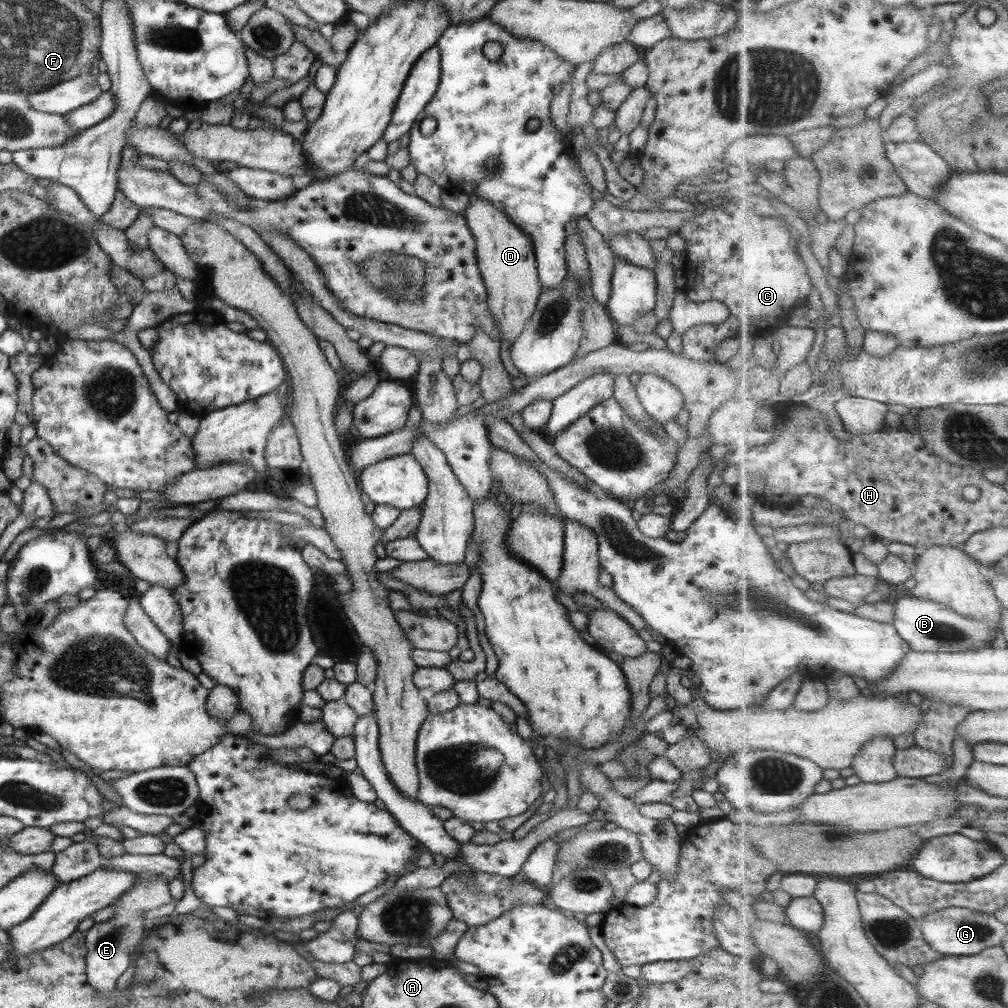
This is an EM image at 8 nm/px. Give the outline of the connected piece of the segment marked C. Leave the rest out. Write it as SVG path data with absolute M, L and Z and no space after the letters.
M727 194L725 196L718 198L718 205L715 205L714 208L709 208L696 216L693 216L690 220L686 221L686 224L682 224L681 227L677 230L676 233L680 233L686 242L685 249L685 259L687 265L683 268L686 282L684 286L685 296L694 302L704 302L708 301L708 298L713 298L714 300L723 302L729 310L729 317L726 321L721 322L720 324L697 324L692 328L684 331L684 334L681 335L682 338L682 355L690 360L696 362L712 362L715 360L715 350L718 348L718 345L728 337L737 337L745 346L749 344L753 339L757 337L764 336L767 332L773 332L777 329L780 329L788 325L792 313L797 307L806 306L808 296L812 294L812 278L808 274L808 266L806 262L802 260L802 256L798 253L798 240L792 236L792 232L778 220L776 217L768 217L762 215L758 212L755 206L747 205L737 205L734 200Z

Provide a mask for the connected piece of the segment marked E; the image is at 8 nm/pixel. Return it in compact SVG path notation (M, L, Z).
M138 873L137 881L129 888L128 892L123 892L113 904L116 906L116 914L114 917L107 920L105 923L94 923L94 926L85 932L85 971L87 981L95 988L96 994L99 997L106 998L116 989L116 981L122 973L130 966L130 958L133 950L141 944L141 940L147 932L146 921L142 914L152 910L152 908L160 909L164 904L172 902L172 894L170 893L169 880L166 877L154 873Z

